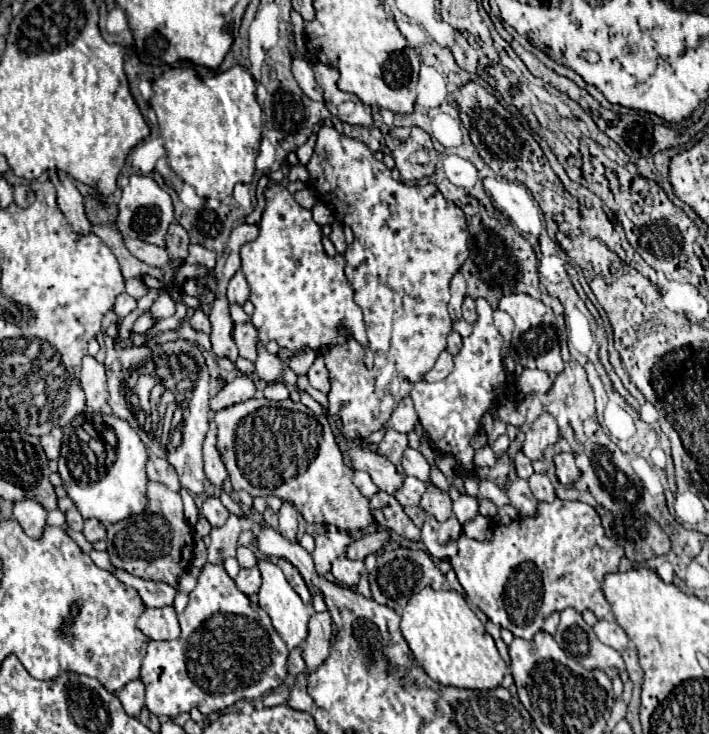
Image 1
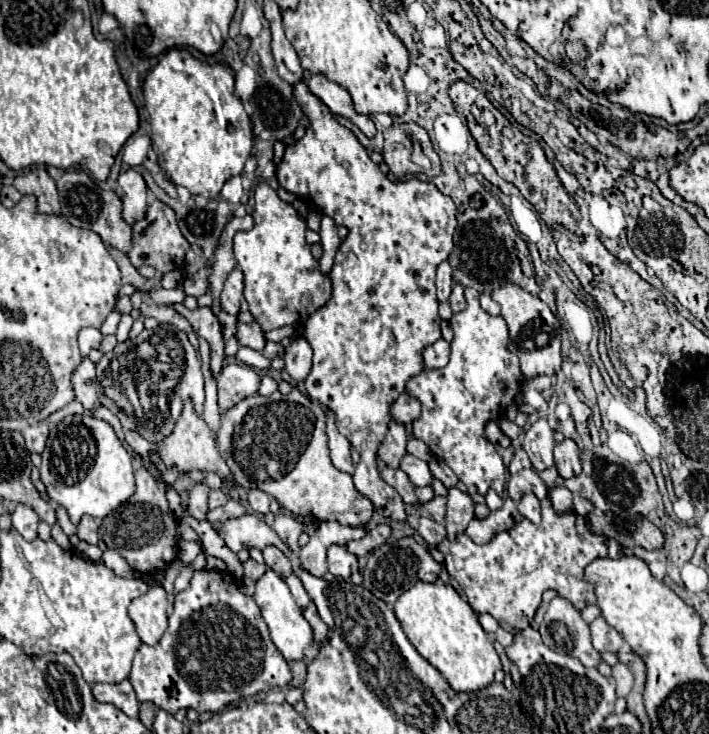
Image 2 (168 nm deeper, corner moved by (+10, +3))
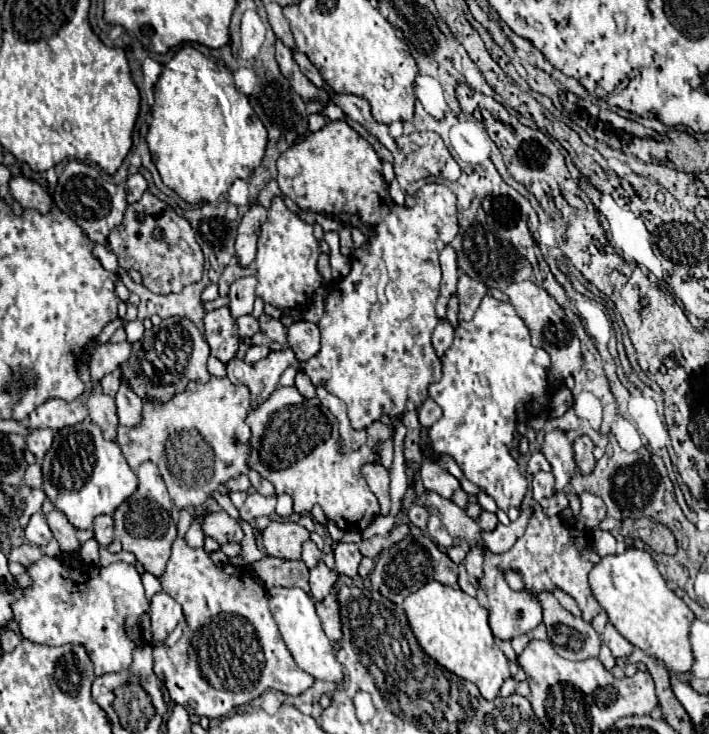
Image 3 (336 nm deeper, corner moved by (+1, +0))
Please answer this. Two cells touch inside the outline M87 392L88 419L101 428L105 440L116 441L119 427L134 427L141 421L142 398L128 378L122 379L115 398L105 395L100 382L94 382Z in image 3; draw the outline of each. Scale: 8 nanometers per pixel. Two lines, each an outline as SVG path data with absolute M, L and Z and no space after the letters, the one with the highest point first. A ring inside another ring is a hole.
M128 378L122 379L115 401L120 427L134 427L141 421L142 398L137 395Z
M94 382L87 388L88 419L101 428L102 436L107 441L116 441L120 427L115 398L105 395L100 382Z

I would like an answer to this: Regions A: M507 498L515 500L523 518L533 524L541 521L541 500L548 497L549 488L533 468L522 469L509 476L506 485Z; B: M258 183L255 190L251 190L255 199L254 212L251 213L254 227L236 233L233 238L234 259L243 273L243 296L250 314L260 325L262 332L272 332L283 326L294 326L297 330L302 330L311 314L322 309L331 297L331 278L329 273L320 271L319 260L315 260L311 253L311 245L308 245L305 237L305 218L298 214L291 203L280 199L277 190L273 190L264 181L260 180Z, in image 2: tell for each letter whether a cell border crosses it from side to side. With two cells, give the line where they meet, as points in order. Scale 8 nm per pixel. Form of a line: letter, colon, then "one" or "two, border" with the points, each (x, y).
A: two, border (540, 500), (533, 493), (527, 492), (516, 501)
B: one

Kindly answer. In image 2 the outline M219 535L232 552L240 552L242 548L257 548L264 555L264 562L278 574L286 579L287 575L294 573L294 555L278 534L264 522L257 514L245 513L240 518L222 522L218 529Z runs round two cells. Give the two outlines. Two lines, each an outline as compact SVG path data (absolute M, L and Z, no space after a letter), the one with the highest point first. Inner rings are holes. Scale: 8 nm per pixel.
M245 513L240 518L226 520L218 531L232 552L240 552L242 548L262 550L266 546L276 546L288 559L294 560L290 547L257 514Z
M266 546L261 551L264 555L263 559L267 568L272 569L280 578L286 579L287 575L294 573L295 566L290 566L293 560L288 559L276 546Z

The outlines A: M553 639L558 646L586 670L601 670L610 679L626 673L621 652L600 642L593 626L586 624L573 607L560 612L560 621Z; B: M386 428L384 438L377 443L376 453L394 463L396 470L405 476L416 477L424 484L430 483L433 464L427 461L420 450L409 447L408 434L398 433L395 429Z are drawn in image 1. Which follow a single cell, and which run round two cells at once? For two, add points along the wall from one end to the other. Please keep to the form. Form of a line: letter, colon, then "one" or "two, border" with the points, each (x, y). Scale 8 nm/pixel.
A: one
B: two, border (408, 445), (403, 451), (400, 461), (403, 473)

